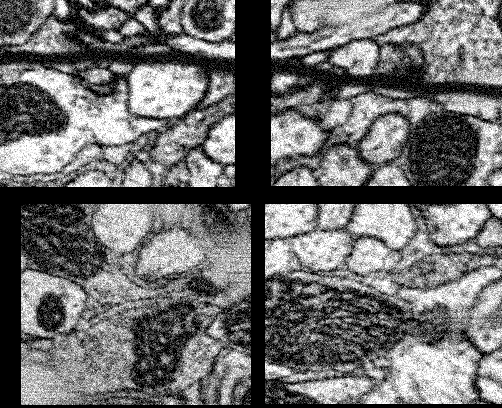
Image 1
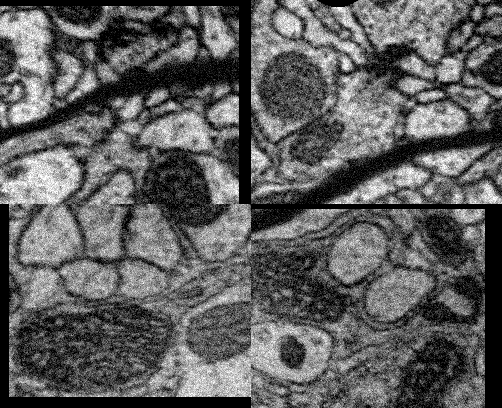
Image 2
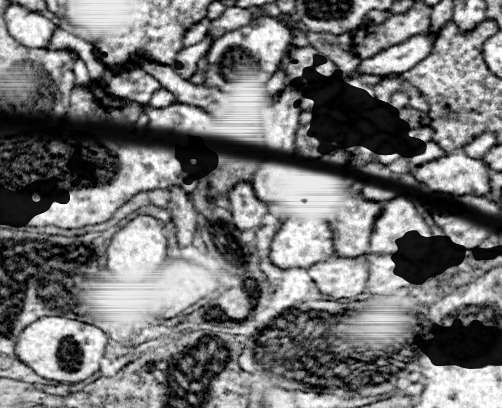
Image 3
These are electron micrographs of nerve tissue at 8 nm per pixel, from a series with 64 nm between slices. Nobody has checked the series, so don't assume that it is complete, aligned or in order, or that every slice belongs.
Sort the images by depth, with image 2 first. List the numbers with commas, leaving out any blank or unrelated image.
2, 3, 1

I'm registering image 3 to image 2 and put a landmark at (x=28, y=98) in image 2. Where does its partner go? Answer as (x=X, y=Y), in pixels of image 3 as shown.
(x=283, y=100)

